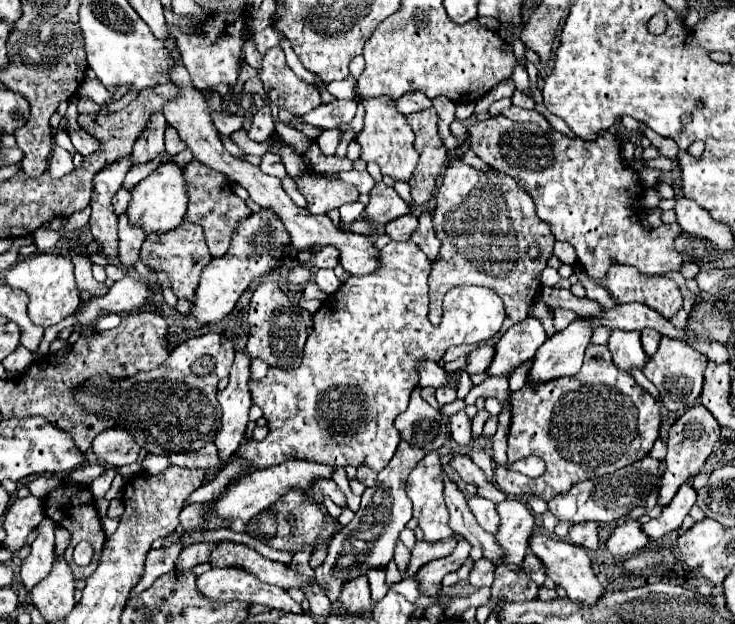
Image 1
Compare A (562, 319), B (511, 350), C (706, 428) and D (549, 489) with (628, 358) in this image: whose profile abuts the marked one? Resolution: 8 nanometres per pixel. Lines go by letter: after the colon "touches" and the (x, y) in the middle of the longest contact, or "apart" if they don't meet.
A: apart
B: apart
C: apart
D: touches (614, 362)

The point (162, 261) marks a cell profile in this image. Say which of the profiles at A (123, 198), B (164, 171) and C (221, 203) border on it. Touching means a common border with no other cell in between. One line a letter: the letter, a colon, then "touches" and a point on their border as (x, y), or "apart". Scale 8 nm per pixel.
A: apart
B: touches (166, 230)
C: touches (204, 234)

